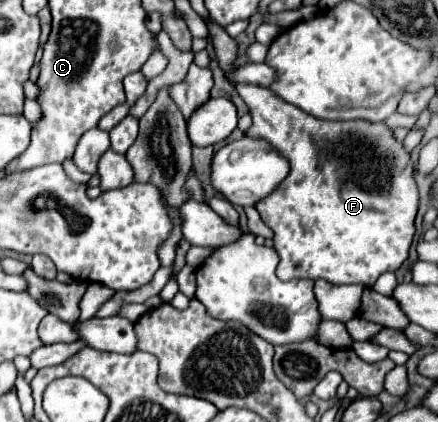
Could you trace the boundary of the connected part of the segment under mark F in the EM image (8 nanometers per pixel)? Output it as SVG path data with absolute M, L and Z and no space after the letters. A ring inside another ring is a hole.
M236 85L236 89L252 115L252 125L246 135L268 141L290 163L288 177L254 205L262 221L274 231L274 249L280 255L278 277L282 281L326 279L330 283L362 283L372 287L382 273L396 271L408 259L412 245L418 189L410 153L394 139L392 131L384 123L342 121L342 135L336 137L330 129L332 125L328 125L330 121L316 119L280 101L280 97L272 97L266 87ZM332 133L338 139L336 145ZM328 141L332 141L332 149L342 149L328 153ZM352 149L368 151L370 161L358 161L360 151L350 155ZM334 157L356 157L356 175L346 177L340 163L334 167L334 161L338 161ZM360 181L372 183L364 185Z

